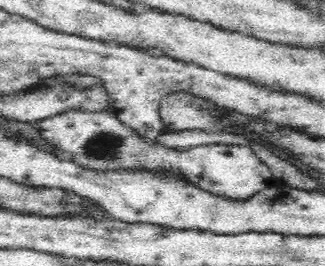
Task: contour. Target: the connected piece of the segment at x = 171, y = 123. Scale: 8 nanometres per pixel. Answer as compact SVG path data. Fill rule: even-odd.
M170 93L159 103L159 116L164 132L218 132L235 123L233 110L191 93Z

